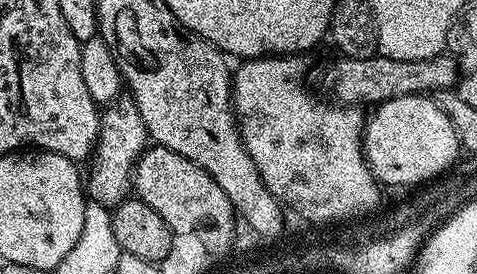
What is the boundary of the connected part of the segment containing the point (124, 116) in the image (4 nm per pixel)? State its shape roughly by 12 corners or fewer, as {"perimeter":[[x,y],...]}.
{"perimeter":[[129,97],[102,112],[85,191],[114,208],[149,146]]}

